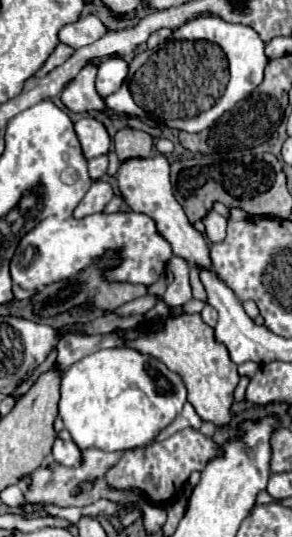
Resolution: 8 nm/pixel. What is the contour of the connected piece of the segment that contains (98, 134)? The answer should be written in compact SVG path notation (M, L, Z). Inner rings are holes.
M93 116L81 118L79 122L75 122L75 132L79 136L79 142L81 142L81 148L87 160L109 152L109 146L111 146L109 134L105 126L99 120L95 120Z

